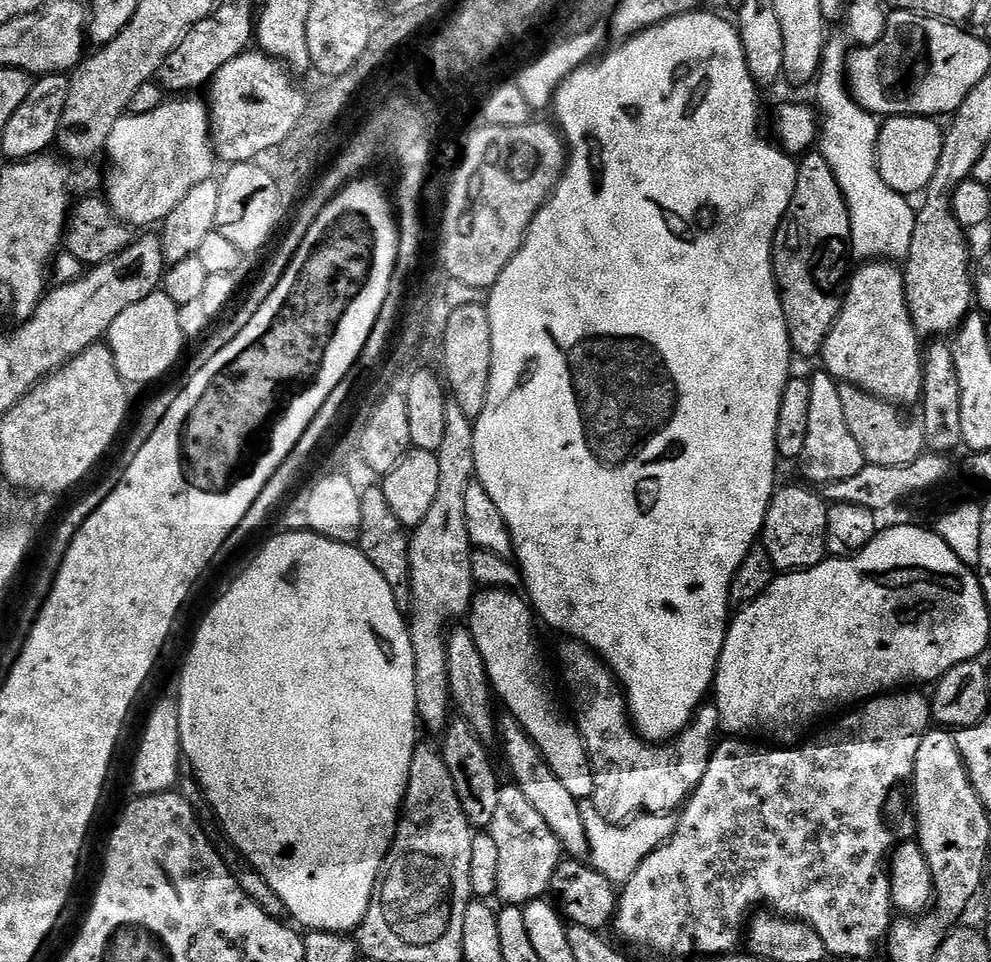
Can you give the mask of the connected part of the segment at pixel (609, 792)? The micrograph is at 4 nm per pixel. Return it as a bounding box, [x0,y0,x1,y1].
[560,643,721,824]

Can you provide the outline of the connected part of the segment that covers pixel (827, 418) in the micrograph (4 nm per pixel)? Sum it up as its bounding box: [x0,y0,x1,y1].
[798,370,865,486]

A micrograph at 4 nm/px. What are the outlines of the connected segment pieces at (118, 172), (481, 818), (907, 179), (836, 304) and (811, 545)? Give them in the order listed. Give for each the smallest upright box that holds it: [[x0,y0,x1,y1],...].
[[106,98,218,230],[439,718,502,830],[876,116,944,198],[772,151,851,357],[762,484,829,574]]

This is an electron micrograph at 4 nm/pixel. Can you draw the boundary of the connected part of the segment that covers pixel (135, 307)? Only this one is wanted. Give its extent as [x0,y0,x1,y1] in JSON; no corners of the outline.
[106,290,186,384]

